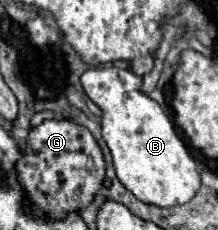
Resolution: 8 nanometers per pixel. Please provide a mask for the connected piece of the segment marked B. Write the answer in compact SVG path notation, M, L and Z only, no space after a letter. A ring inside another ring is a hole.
M99 66L99 68L89 68L81 76L81 84L83 84L85 94L103 112L103 116L101 116L101 136L111 150L115 174L121 180L121 184L145 204L155 204L155 206L167 208L167 206L179 206L179 204L189 202L195 196L195 192L199 190L199 164L187 150L183 140L177 136L175 126L169 120L169 116L163 112L163 108L155 100L151 100L149 96L145 96L141 92L143 78L133 74L127 68Z

